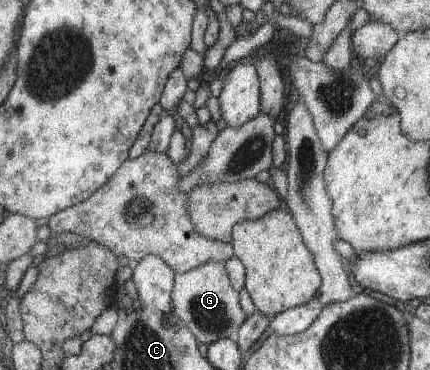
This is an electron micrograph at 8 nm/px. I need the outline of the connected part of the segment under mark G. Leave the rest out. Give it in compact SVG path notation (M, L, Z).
M206 261L185 273L174 274L174 287L170 293L172 314L175 314L199 344L209 345L223 338L233 338L247 316L238 304L238 292L230 286L225 264Z

